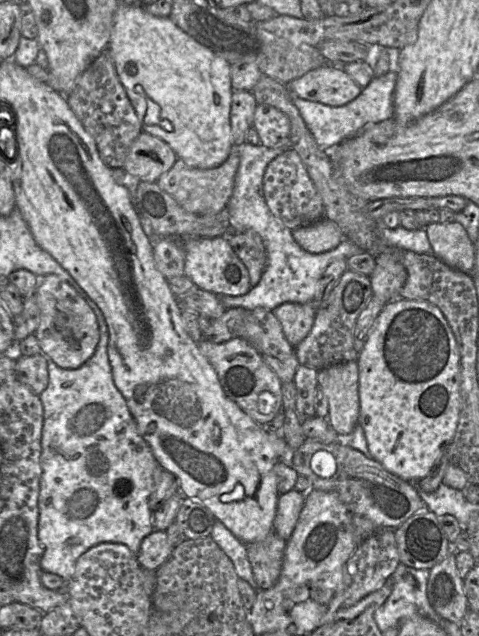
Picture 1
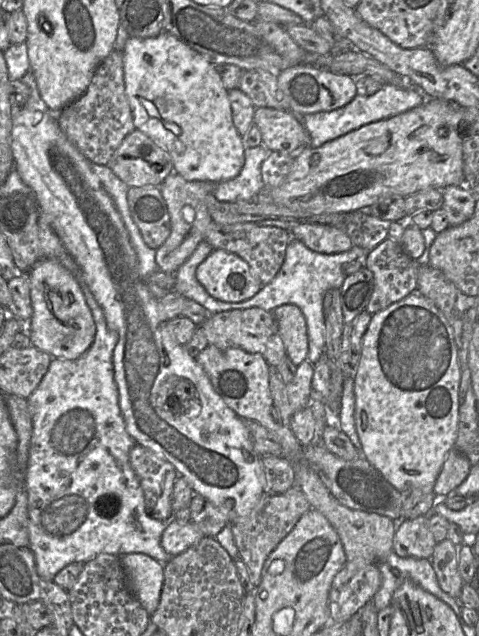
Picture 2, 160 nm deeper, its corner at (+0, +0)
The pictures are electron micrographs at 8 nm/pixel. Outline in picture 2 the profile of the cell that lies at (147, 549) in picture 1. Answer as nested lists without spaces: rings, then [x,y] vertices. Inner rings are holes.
[[[170,519],[161,536],[161,546],[170,556],[176,556],[195,545],[203,536],[191,521],[177,522]]]

